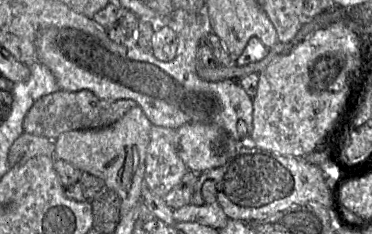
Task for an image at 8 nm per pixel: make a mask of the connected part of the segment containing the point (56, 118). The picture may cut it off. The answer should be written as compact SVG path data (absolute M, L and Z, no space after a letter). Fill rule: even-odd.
M58 90L34 102L24 117L23 129L25 133L56 139L68 131L98 129L112 125L136 106L136 102L131 99L106 101L89 90Z

